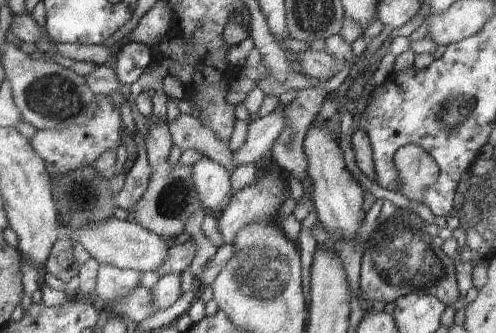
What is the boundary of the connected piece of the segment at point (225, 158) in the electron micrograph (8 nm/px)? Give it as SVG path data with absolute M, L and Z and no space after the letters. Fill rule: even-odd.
M180 114L174 123L169 123L169 130L173 144L178 145L182 151L194 149L228 171L236 169L232 162L232 151L228 148L229 142L220 139L198 118Z

